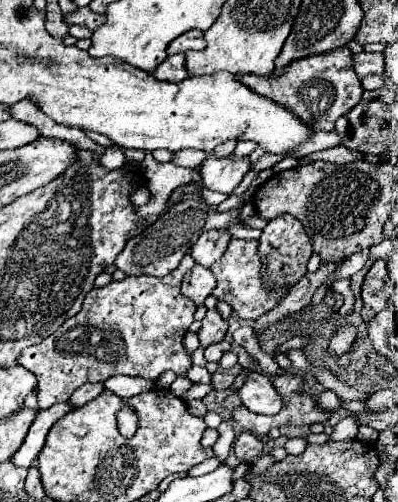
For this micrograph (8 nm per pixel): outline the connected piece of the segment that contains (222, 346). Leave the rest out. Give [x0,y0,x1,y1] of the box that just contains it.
[205,340,231,362]

